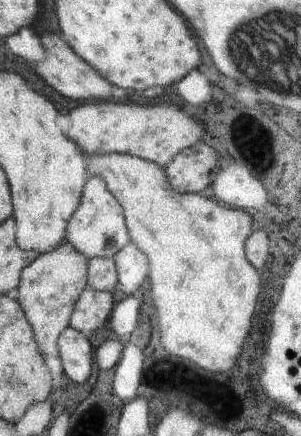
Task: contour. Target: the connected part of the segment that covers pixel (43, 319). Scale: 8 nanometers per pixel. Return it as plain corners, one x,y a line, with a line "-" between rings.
64,240
56,246
56,250
40,254
21,272
17,301
30,323
34,340
43,356
59,356
58,336
68,328
74,304
87,287
88,261
84,254

